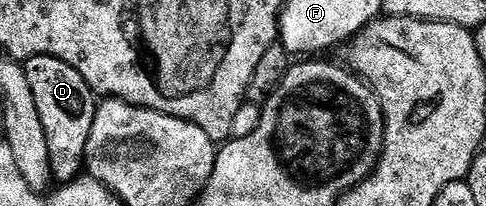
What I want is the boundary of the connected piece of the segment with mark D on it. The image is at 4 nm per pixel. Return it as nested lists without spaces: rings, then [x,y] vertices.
[[[35,55],[23,60],[23,65],[26,78],[30,81],[30,89],[34,89],[38,109],[44,115],[46,145],[50,145],[53,180],[57,184],[67,185],[73,179],[79,179],[85,170],[86,141],[90,141],[90,129],[94,126],[97,96],[90,89],[90,85],[86,85],[86,77],[82,77],[82,73],[74,69],[74,65],[58,61],[58,57]]]

